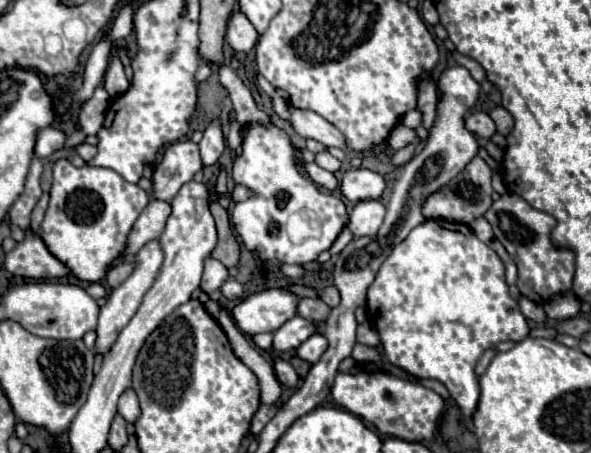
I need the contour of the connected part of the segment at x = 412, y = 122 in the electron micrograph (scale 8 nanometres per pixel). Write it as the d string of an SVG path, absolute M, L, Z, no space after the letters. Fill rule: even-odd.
M412 109L412 111L404 113L404 117L400 119L400 123L402 123L402 125L406 125L406 127L410 127L410 129L416 129L418 125L422 125L422 117L420 117L420 111Z

